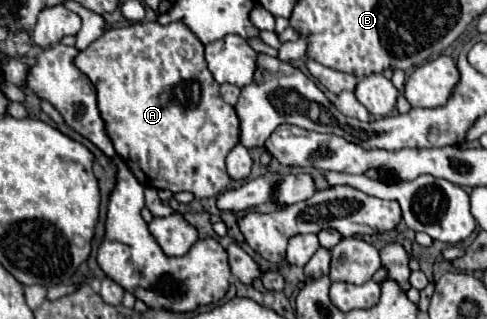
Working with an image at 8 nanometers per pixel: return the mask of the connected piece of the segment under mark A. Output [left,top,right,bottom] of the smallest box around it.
[75,22,239,198]

